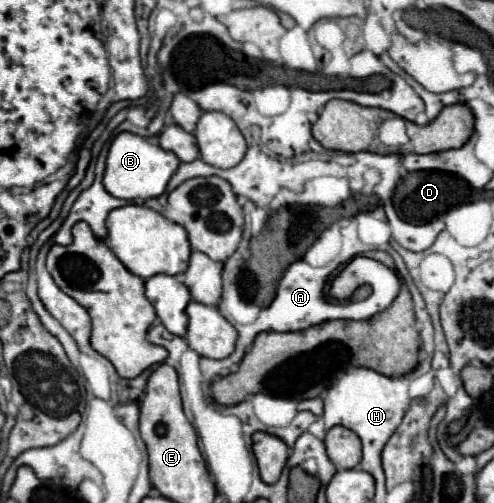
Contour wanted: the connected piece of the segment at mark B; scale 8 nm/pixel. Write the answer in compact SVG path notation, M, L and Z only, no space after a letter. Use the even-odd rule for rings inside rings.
M121 132L111 144L103 184L105 184L105 190L117 198L149 200L149 198L157 198L165 192L165 186L167 186L169 178L173 176L173 172L177 170L177 166L179 166L179 160L173 152L147 142L145 138L141 138L137 134Z

